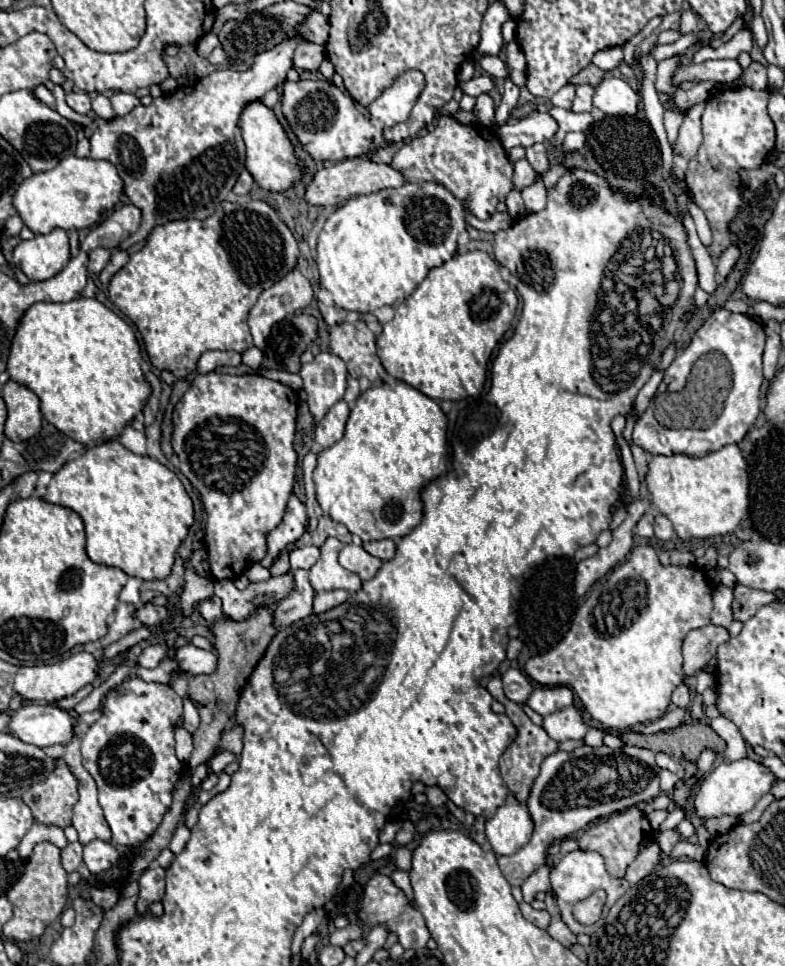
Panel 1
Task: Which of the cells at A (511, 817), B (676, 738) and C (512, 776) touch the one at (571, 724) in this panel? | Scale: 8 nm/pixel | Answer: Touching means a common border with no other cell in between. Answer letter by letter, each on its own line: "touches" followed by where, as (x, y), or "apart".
A: apart
B: apart
C: touches (549, 735)

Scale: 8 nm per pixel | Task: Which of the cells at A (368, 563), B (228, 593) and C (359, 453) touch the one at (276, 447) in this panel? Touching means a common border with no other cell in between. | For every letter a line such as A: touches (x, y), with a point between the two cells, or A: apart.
A: apart
B: touches (223, 579)
C: apart

